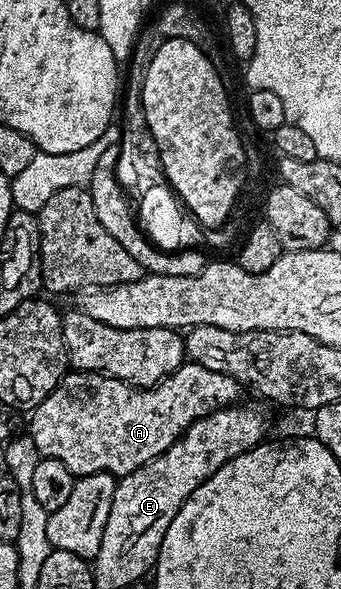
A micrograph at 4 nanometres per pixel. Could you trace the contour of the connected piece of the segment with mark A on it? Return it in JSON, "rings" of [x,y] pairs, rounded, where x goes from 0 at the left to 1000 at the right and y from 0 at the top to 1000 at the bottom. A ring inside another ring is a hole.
{"rings":[[[543,615],[531,625],[510,628],[510,635],[499,635],[449,659],[393,659],[367,645],[337,645],[331,638],[211,628],[176,643],[170,657],[111,691],[94,694],[88,742],[120,776],[144,774],[182,784],[182,791],[194,791],[194,798],[205,798],[226,812],[279,801],[320,801],[326,808],[349,812],[463,778],[463,771],[475,771],[513,747],[525,747],[569,716],[645,693],[695,684],[707,677],[704,666],[710,667],[710,655],[683,638],[639,635],[639,628],[604,628],[604,621],[560,615]]]}

